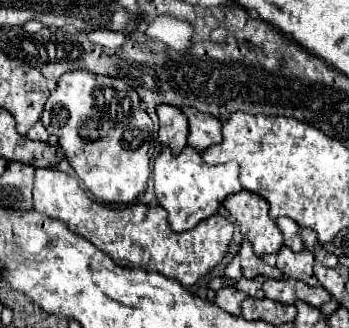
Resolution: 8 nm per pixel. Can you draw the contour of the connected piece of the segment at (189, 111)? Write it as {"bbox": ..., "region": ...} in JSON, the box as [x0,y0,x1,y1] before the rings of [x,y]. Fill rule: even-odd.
{"bbox":[183,108,221,152],"region":[[[183,108],[187,120],[189,120],[189,138],[187,144],[197,148],[199,152],[207,150],[213,144],[221,142],[221,122],[211,116],[203,114],[197,108]]]}

